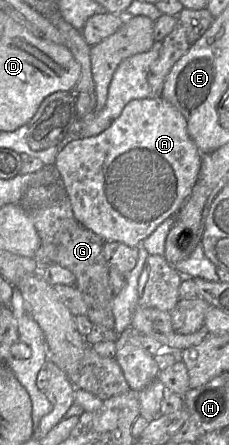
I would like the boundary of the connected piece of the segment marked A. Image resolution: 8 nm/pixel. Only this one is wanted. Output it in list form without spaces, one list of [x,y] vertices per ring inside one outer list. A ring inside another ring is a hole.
[[[149,97],[144,99],[134,99],[127,103],[120,116],[102,133],[96,136],[78,138],[69,142],[58,152],[55,167],[60,173],[67,196],[69,196],[74,217],[80,224],[92,230],[105,241],[122,242],[128,246],[138,248],[160,224],[166,219],[174,217],[180,211],[191,195],[192,189],[198,180],[202,157],[203,155],[200,153],[188,133],[187,121],[181,112],[163,97]]]

